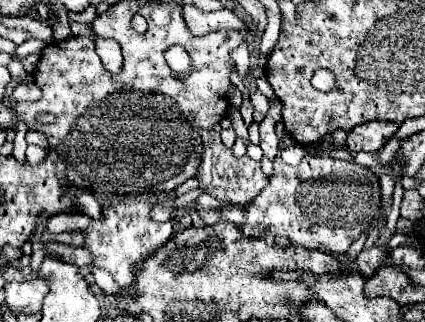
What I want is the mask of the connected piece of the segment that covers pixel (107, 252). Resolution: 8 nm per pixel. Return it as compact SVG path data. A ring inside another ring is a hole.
M125 196L123 200L125 202L107 208L103 212L103 220L91 220L87 230L83 232L85 236L83 248L87 248L93 254L93 264L107 270L121 288L131 288L137 278L139 266L173 236L173 222L151 220L149 212L153 210L155 204L145 198Z

